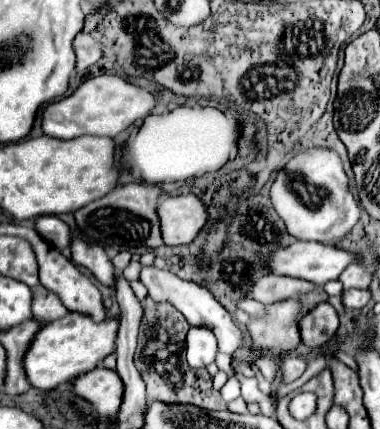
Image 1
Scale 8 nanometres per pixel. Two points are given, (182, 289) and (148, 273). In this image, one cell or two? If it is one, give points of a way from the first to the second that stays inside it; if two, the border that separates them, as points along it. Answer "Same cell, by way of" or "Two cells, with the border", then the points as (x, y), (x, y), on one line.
Same cell, by way of (165, 281)

